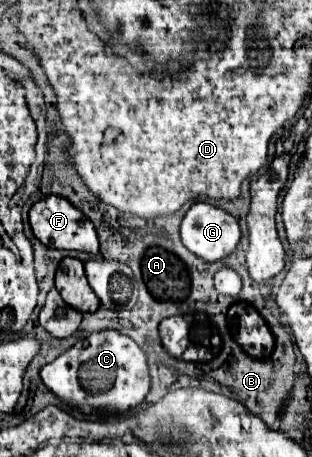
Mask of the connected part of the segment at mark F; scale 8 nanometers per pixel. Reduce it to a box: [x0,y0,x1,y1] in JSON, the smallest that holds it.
[30,195,98,253]

